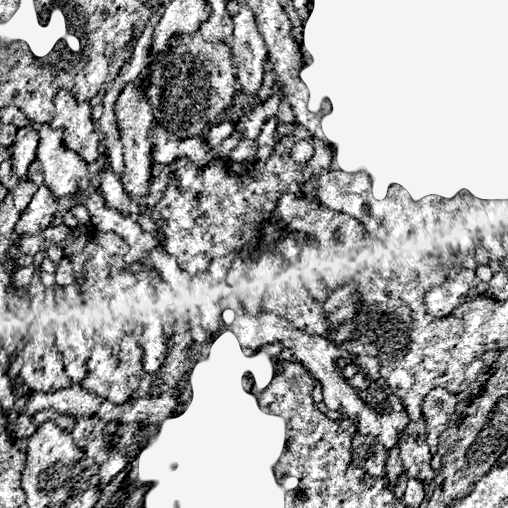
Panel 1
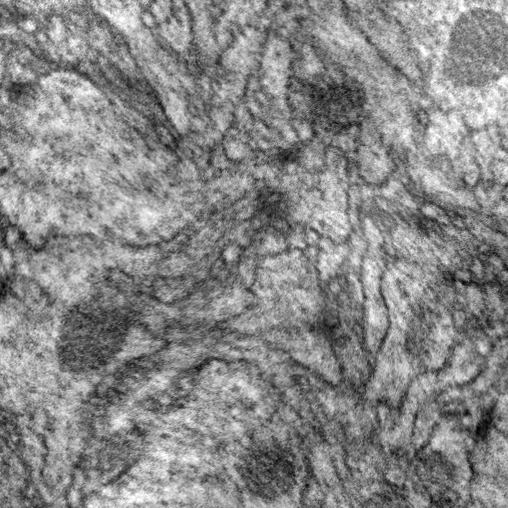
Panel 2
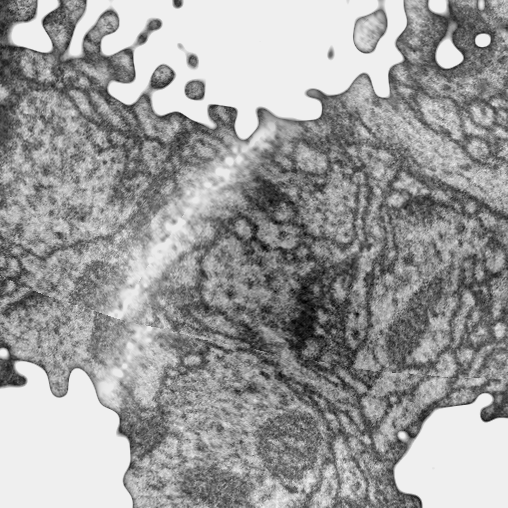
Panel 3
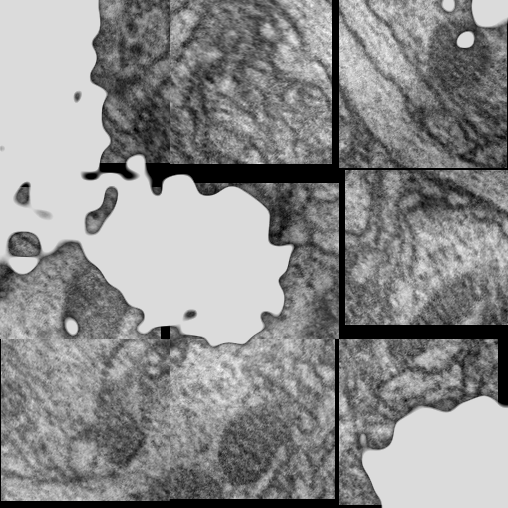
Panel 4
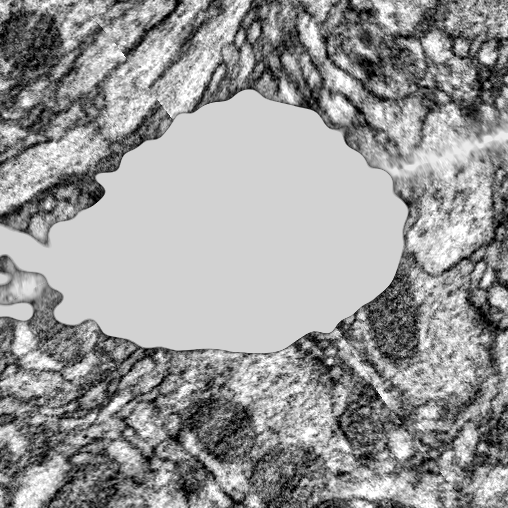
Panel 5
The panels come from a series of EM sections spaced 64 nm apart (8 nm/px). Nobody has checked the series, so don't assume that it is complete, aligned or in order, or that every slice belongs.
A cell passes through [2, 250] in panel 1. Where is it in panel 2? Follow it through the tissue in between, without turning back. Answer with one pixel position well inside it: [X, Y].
[503, 210]

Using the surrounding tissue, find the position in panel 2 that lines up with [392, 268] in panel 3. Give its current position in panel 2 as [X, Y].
[396, 264]

